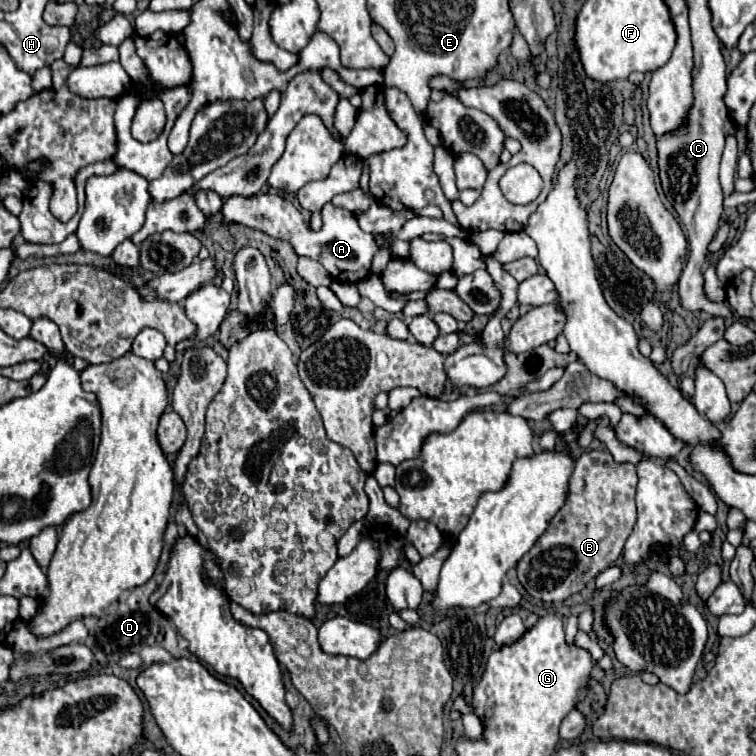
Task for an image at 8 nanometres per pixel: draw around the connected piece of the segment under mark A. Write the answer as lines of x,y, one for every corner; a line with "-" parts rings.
262,192
256,196
230,196
224,200
220,214
222,214
222,224
242,224
246,228
260,230
270,238
288,242
298,256
308,256
320,262
328,270
330,278
338,282
358,282
366,278
370,274
372,256
378,250
378,246
374,244
374,236
364,234
356,224
356,216
334,204
332,204
332,218
328,218
326,212
326,220
320,230
312,230
310,224
300,214
300,210
280,194

